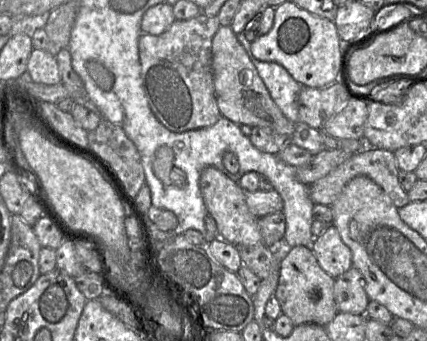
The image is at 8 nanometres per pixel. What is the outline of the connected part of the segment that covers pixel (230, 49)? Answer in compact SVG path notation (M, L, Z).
M221 26L212 39L212 72L217 106L221 115L246 130L270 128L291 138L295 123L289 121L271 98L255 66L230 26Z

